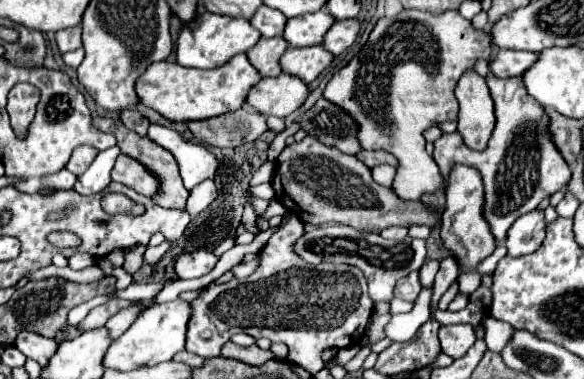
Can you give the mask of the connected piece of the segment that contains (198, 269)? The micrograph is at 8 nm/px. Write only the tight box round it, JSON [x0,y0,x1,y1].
[175,250,217,278]

